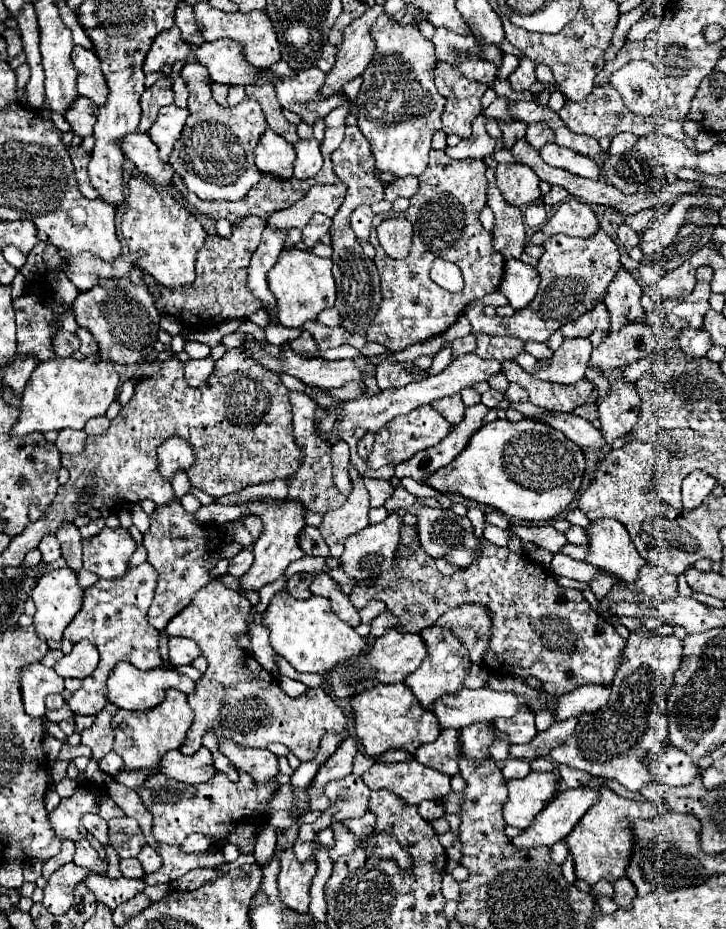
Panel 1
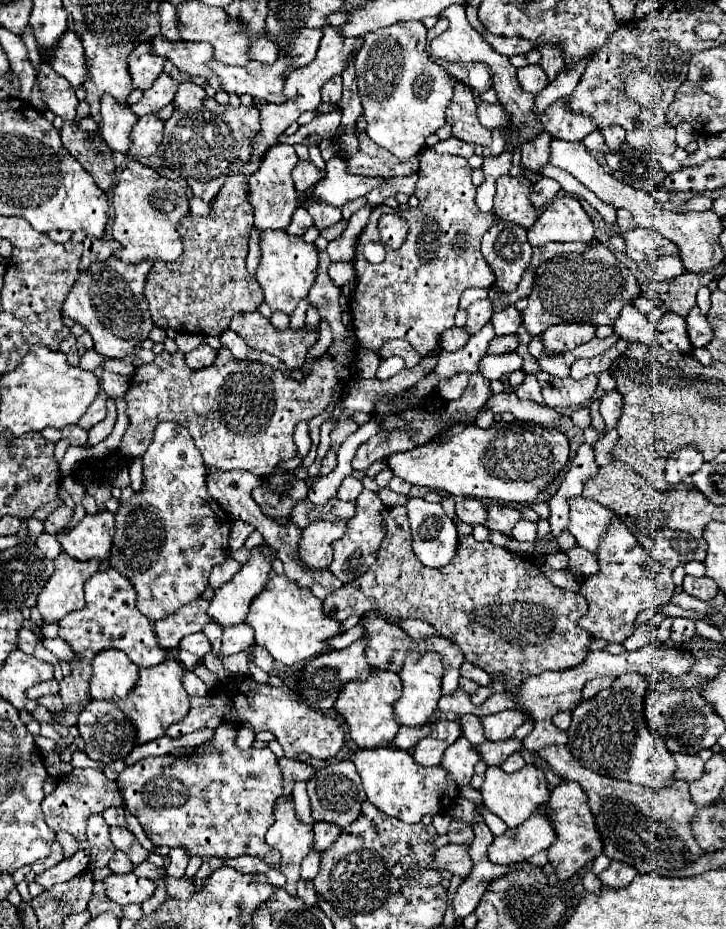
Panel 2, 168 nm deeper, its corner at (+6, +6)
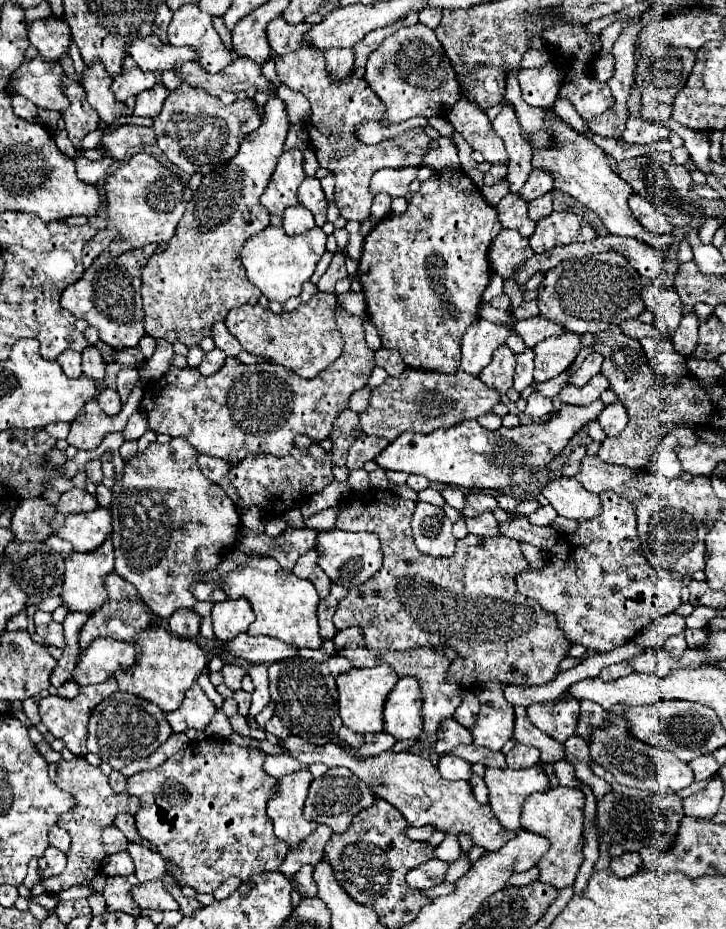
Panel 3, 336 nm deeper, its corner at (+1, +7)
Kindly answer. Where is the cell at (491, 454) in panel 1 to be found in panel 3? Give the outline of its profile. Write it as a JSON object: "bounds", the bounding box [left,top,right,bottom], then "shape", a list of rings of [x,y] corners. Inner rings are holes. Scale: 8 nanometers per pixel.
{"bounds":[375,400,605,490],"shape":[[[601,400],[581,408],[581,406],[563,406],[559,412],[553,414],[551,420],[505,428],[499,430],[485,430],[477,420],[465,420],[449,430],[435,430],[433,434],[411,434],[399,436],[391,442],[375,462],[383,470],[399,470],[407,474],[421,474],[429,482],[451,484],[465,490],[501,490],[501,488],[517,488],[527,484],[535,472],[549,466],[561,450],[567,446],[569,438],[587,422],[595,420],[595,412],[601,412],[605,404]],[[529,432],[529,434],[527,434]],[[533,432],[533,436],[531,436]],[[407,464],[407,466],[405,466]]]}

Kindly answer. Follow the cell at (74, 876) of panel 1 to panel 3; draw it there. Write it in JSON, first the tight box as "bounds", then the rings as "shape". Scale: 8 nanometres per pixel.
{"bounds":[41,758,139,892],"shape":[[[73,758],[71,762],[61,760],[57,764],[57,778],[55,784],[71,794],[71,798],[77,802],[71,810],[67,810],[65,814],[59,816],[59,826],[65,828],[71,834],[71,848],[67,852],[67,866],[61,874],[57,876],[49,876],[43,878],[41,884],[45,886],[47,892],[59,892],[59,890],[67,890],[75,884],[87,884],[91,882],[91,878],[95,874],[101,872],[101,862],[105,858],[105,850],[101,848],[101,830],[113,822],[113,818],[121,812],[127,814],[135,814],[139,810],[139,802],[137,798],[129,796],[129,794],[117,794],[113,792],[113,788],[109,786],[109,778],[97,768],[87,764],[83,758]]]}

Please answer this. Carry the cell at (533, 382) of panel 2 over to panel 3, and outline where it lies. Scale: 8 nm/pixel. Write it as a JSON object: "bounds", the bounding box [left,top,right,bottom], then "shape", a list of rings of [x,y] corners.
{"bounds":[525,392,553,418],"shape":[[[533,392],[529,398],[527,398],[527,408],[525,408],[525,414],[533,416],[533,418],[541,418],[541,416],[547,416],[553,412],[553,402],[551,398],[539,394],[539,392]]]}

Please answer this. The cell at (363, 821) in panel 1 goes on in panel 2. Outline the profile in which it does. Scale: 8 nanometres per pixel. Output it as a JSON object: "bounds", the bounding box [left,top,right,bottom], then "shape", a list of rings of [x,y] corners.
{"bounds":[312,823,342,851],"shape":[[[316,823],[314,825],[314,847],[312,849],[316,849],[316,851],[328,849],[336,841],[340,831],[342,829],[336,827],[334,823]]]}

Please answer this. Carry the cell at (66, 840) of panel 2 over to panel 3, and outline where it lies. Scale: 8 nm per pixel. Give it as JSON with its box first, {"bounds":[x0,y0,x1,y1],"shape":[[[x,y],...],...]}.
{"bounds":[49,826,71,852],"shape":[[[53,826],[51,832],[49,832],[49,844],[59,848],[61,852],[67,852],[69,846],[71,846],[71,838],[69,838],[69,832],[67,830],[61,830],[59,826]]]}

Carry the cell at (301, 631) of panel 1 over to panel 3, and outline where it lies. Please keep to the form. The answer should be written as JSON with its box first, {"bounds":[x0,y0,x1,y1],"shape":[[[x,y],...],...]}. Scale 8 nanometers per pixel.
{"bounds":[225,558,323,648],"shape":[[[249,558],[245,568],[239,568],[235,572],[229,572],[225,578],[225,590],[229,592],[229,598],[247,598],[253,612],[255,612],[255,622],[249,626],[247,634],[251,636],[271,636],[277,638],[285,644],[291,644],[295,648],[321,648],[323,640],[319,634],[319,624],[317,624],[317,590],[309,580],[297,578],[291,570],[283,570],[275,558]]]}

